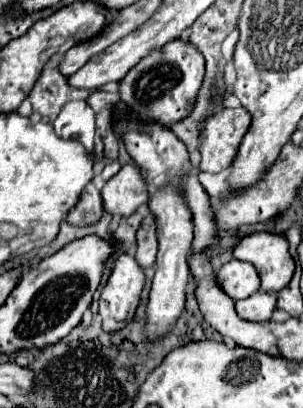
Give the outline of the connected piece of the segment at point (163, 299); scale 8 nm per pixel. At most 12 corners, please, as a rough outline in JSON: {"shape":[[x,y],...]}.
{"shape":[[180,185],[150,195],[158,261],[148,339],[184,309],[192,213]]}

